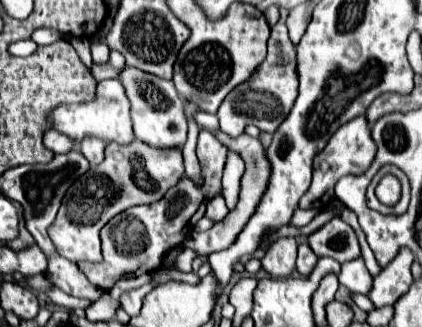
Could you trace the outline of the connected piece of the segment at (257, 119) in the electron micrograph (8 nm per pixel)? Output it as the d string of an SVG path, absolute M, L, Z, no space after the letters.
M279 21L271 29L267 59L257 67L255 75L251 75L251 79L247 83L241 83L239 87L235 87L235 91L231 91L231 95L227 95L227 99L221 103L221 107L217 111L221 131L227 133L229 137L239 137L243 133L243 127L253 123L261 131L275 133L279 123L283 123L283 119L287 119L285 115L291 111L291 107L297 99L297 83L299 83L297 77L299 75L297 75L295 45L291 43L291 39L287 35L285 23Z

